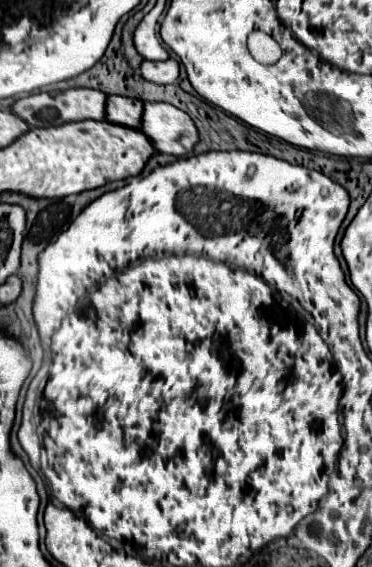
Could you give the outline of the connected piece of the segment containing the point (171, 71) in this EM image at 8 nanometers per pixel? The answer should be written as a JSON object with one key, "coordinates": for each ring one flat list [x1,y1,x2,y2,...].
{"coordinates":[[175,60,167,62,149,62,141,64,141,76,155,84,175,84,179,78,179,64]]}

